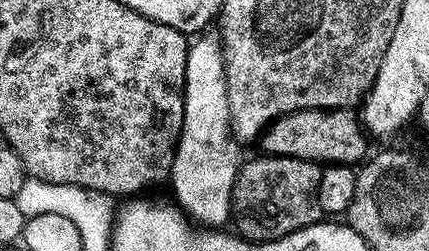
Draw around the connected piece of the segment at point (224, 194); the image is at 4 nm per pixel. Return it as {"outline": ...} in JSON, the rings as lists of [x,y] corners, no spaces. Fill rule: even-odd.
{"outline":[[[202,33],[196,39],[198,42],[194,41],[190,45],[187,56],[185,116],[181,139],[177,142],[177,156],[173,161],[171,187],[176,205],[194,223],[202,222],[199,224],[205,228],[221,228],[231,218],[233,189],[243,165],[243,157],[242,147],[234,137],[229,121],[225,56],[221,53],[221,39],[216,33],[209,33]]]}

